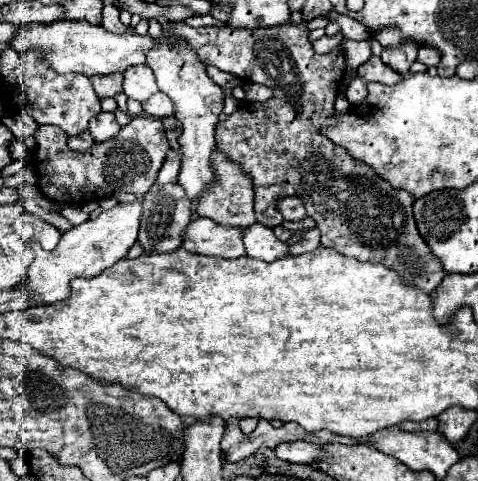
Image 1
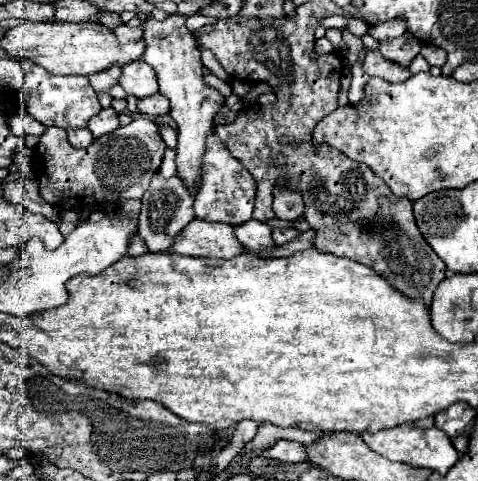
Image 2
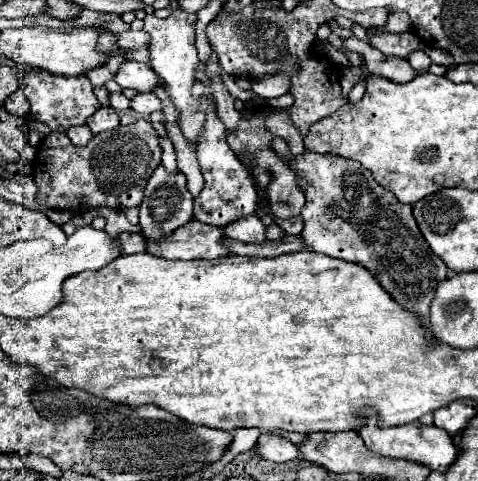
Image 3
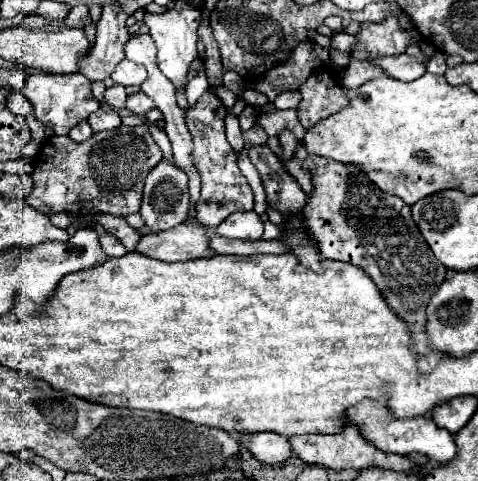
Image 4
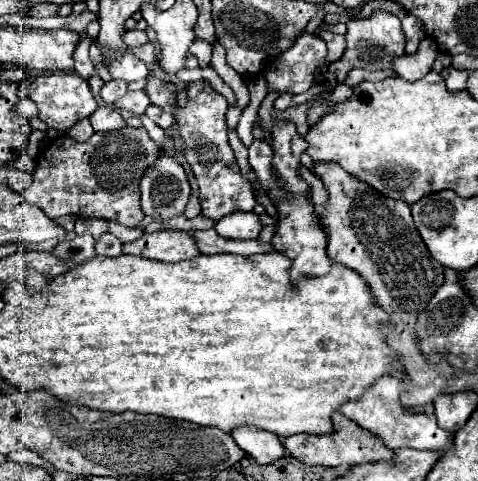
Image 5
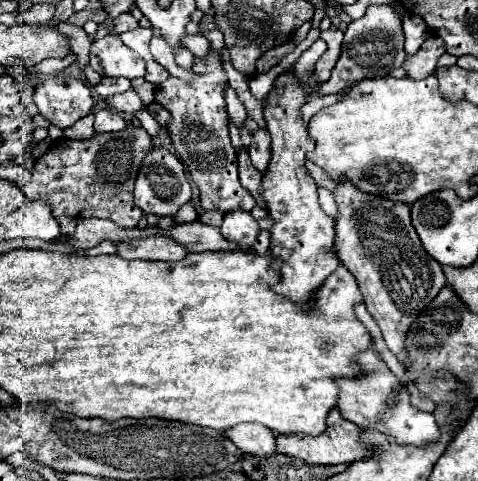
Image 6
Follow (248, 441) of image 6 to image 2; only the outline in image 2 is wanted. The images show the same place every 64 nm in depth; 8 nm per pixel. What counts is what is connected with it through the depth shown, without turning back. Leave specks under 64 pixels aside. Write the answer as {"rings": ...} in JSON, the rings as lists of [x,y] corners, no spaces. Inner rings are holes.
{"rings":[[[278,440],[274,446],[270,446],[268,456],[280,462],[304,462],[306,460],[306,452],[304,452],[304,444],[298,442],[290,442],[290,440]]]}

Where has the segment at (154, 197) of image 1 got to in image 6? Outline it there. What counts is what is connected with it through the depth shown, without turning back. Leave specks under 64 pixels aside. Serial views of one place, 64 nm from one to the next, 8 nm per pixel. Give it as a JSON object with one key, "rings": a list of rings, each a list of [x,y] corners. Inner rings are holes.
{"rings":[[[166,148],[150,150],[138,170],[138,178],[134,186],[134,204],[146,214],[174,216],[184,202],[190,202],[190,184],[186,180],[182,162]]]}

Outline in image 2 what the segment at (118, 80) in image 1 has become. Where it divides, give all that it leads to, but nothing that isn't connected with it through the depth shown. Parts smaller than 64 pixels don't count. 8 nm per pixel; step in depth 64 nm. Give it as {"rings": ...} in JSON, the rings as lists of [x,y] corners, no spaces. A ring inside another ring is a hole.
{"rings":[[[112,66],[112,68],[108,68],[108,72],[96,72],[96,74],[88,76],[88,80],[96,92],[108,92],[108,88],[118,82],[118,76],[120,76],[120,68]]]}

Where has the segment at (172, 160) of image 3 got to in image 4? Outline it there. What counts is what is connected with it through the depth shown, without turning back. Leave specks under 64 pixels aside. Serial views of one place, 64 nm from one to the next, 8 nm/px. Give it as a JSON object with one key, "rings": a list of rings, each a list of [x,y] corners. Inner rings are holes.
{"rings":[[[146,120],[146,124],[148,124],[148,128],[150,128],[150,134],[152,134],[154,142],[156,142],[156,144],[162,148],[162,152],[164,152],[164,160],[172,162],[172,148],[170,148],[170,140],[168,140],[166,132],[164,132],[162,128],[158,128],[156,124],[148,122],[148,120]]]}

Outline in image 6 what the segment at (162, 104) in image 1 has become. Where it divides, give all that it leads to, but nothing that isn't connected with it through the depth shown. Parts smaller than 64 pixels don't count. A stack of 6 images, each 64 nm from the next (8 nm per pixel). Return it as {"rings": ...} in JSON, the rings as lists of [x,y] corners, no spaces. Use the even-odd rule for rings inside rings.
{"rings":[[[126,90],[122,94],[110,96],[110,98],[106,98],[106,104],[110,108],[116,108],[118,112],[126,112],[126,114],[132,114],[132,112],[136,112],[136,110],[140,110],[144,106],[140,96],[134,90]]]}

